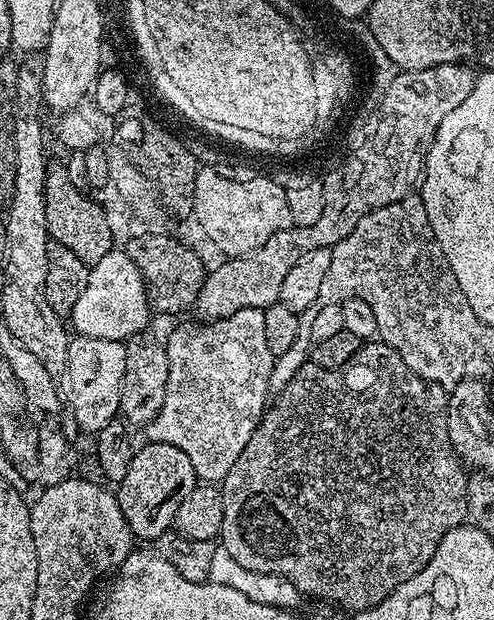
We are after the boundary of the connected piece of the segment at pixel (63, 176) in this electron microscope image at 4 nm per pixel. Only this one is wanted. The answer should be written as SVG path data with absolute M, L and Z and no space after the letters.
M65 167L47 168L46 170L46 209L47 231L49 240L68 247L85 265L92 266L100 263L104 255L108 255L115 248L114 229L110 226L110 217L89 197L91 194L69 178L69 171Z

